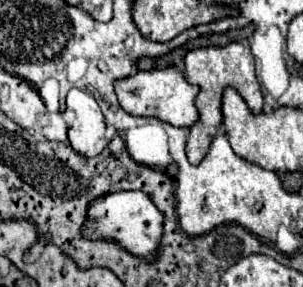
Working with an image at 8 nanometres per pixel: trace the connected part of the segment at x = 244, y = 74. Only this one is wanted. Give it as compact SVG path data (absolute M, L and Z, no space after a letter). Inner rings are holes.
M230 43L226 47L200 47L200 49L190 51L184 61L186 61L186 73L184 73L186 81L190 85L200 87L200 93L196 97L200 121L190 127L190 139L188 139L188 145L186 145L188 161L192 165L198 165L204 159L204 155L208 153L210 143L212 143L212 135L216 133L216 129L222 123L222 93L224 93L224 89L226 87L236 89L242 95L242 99L246 99L246 105L254 115L262 113L264 99L262 99L262 93L260 93L260 85L256 81L254 57L252 57L248 45Z

